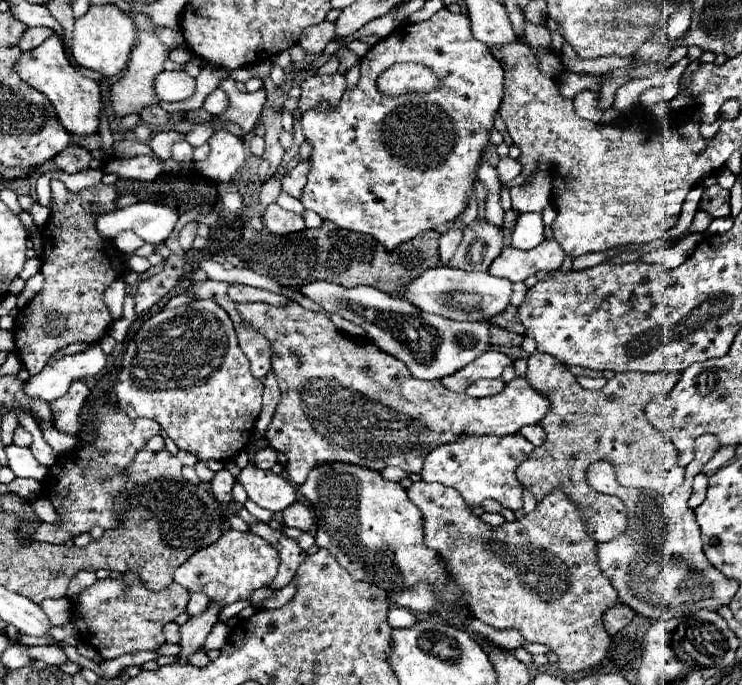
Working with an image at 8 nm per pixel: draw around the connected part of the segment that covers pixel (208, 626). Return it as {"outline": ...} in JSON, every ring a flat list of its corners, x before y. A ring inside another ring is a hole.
{"outline":[[211,601,209,607,199,613,199,615,193,615,189,617,189,621,185,625,181,625,181,655,177,657,179,661,189,661,189,657,199,649,203,647,203,641,207,639,207,635,211,633,211,629,215,627,215,623,219,621,219,613,221,613,221,605]]}

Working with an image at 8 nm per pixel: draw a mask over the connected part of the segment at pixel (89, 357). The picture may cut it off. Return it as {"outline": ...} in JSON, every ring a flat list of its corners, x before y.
{"outline":[[95,343,83,353,63,355,47,363,47,367,35,375,35,379,27,379,25,391,31,397,39,397,45,401,59,399,67,393,67,387,73,381,83,381,95,377,107,365,107,357,101,347]]}

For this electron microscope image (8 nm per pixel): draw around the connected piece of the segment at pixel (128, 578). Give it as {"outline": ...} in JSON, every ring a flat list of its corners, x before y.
{"outline":[[125,573,121,581,111,577,97,579,95,585,81,589,73,603,71,625,79,631,79,639,97,649,103,659,115,659,135,651,157,651,165,643,163,625,175,621,187,603,189,591,177,583,161,591,149,591,143,589,137,575]]}

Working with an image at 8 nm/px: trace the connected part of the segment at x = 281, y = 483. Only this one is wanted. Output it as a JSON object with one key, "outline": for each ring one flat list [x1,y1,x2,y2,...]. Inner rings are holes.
{"outline":[[253,465,241,469,239,483,253,503,273,513,279,513,297,501,297,491,287,479]]}

